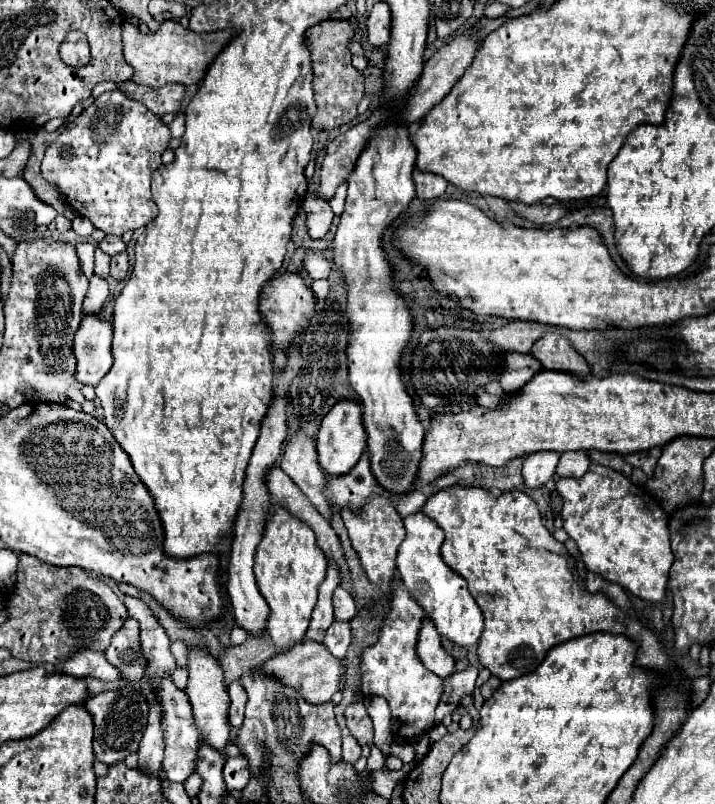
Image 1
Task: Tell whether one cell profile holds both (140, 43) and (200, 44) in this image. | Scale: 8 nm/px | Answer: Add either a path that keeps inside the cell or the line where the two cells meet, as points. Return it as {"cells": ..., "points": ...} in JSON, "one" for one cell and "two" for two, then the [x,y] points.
{"cells":"one","points":[[170,40]]}

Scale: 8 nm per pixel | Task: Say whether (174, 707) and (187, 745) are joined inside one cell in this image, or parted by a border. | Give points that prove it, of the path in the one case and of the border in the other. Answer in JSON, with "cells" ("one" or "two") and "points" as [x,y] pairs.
{"cells":"one","points":[[174,722],[185,729]]}

